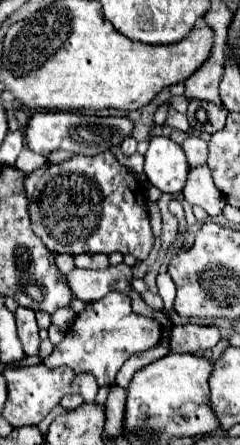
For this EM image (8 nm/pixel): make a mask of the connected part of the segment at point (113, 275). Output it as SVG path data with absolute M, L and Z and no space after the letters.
M119 263L117 267L109 265L107 269L73 269L67 275L69 287L73 289L73 295L81 301L97 301L103 299L111 291L119 291L123 295L129 295L132 301L133 311L155 319L164 330L169 331L172 323L165 319L165 311L155 313L142 300L141 296L131 285L133 281L133 269L125 263Z

